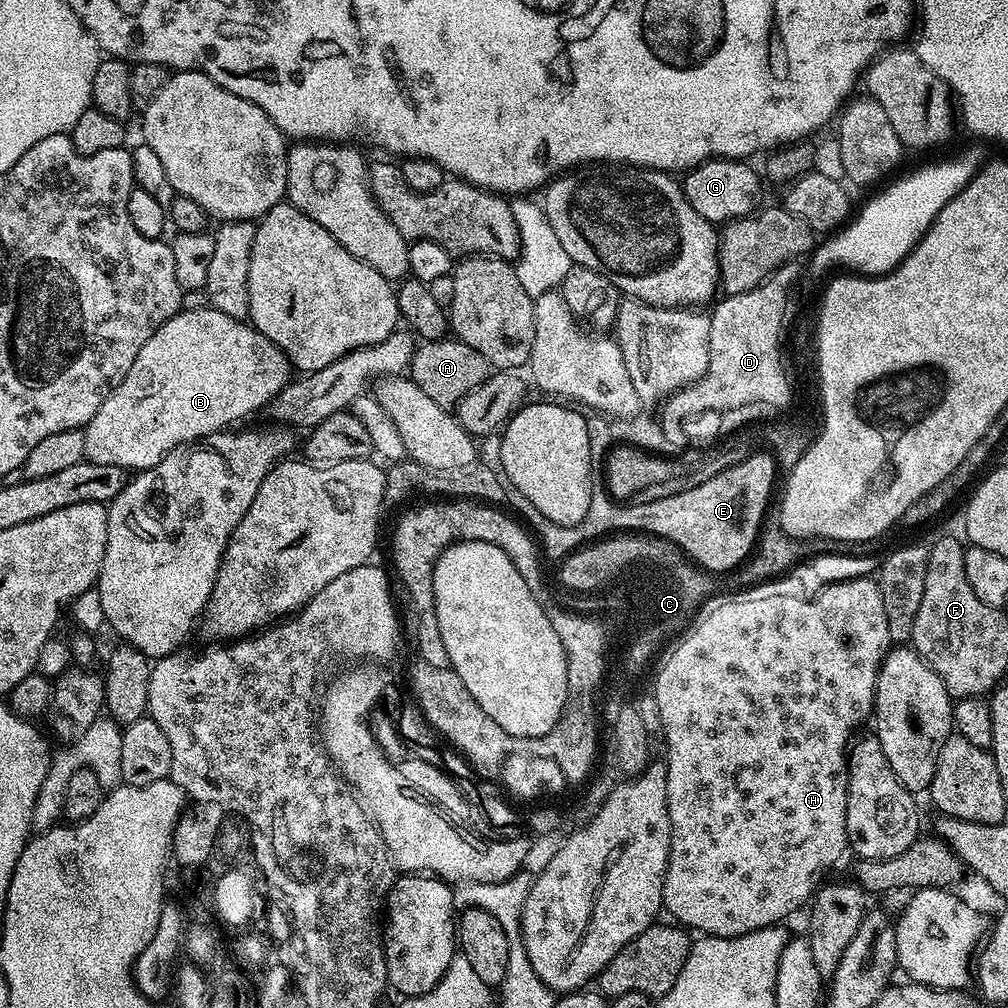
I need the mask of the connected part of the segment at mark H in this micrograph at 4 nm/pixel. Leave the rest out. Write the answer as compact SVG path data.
M863 578L848 581L838 581L824 588L815 597L808 600L802 598L788 598L775 595L775 599L733 602L729 605L722 605L717 598L712 598L700 608L694 623L675 641L676 649L664 660L664 665L656 672L656 689L654 695L658 702L658 714L660 715L660 732L664 740L668 743L668 760L666 759L666 802L668 803L668 813L670 814L670 858L668 859L668 869L664 879L664 908L669 912L671 919L677 925L685 929L693 930L697 928L697 933L705 936L744 936L748 932L753 932L759 928L771 928L784 922L791 912L796 912L800 907L807 905L813 899L818 885L821 883L820 875L824 868L831 864L836 864L844 856L844 851L849 851L848 835L846 834L846 794L848 793L848 758L847 751L850 741L853 739L852 728L873 715L876 702L876 675L880 672L880 663L883 662L886 653L890 648L888 631L886 630L886 614L882 610L882 594L879 583L872 578Z

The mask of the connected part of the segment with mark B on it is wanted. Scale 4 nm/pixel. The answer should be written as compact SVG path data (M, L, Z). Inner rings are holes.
M214 307L200 310L181 310L176 315L171 316L162 326L158 326L158 330L154 330L154 334L150 334L146 346L142 346L142 350L138 350L138 358L134 358L134 366L130 366L126 378L122 378L122 382L108 395L106 402L102 402L102 406L98 406L98 414L94 414L94 418L90 418L90 422L83 429L85 457L95 464L118 466L125 470L152 468L158 462L162 462L162 458L170 450L183 444L193 444L194 441L206 438L215 432L231 429L235 425L232 424L235 420L240 420L243 416L258 411L259 408L267 409L276 399L276 395L290 383L293 372L294 369L289 364L284 351L278 346L274 346L274 342L270 342L270 338L257 332L251 323L230 318L230 314L222 314L222 310Z

